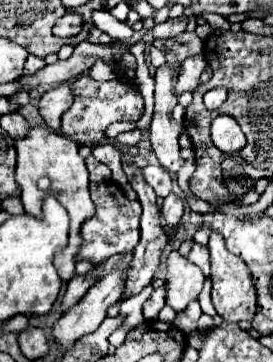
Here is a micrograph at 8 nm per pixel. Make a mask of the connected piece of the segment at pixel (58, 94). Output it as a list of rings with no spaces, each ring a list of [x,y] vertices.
[[[64,82],[58,88],[42,94],[40,104],[38,104],[38,112],[40,112],[42,120],[54,132],[60,132],[60,118],[72,106],[72,102],[74,102],[74,98],[72,98],[72,92],[70,92],[70,84]]]

